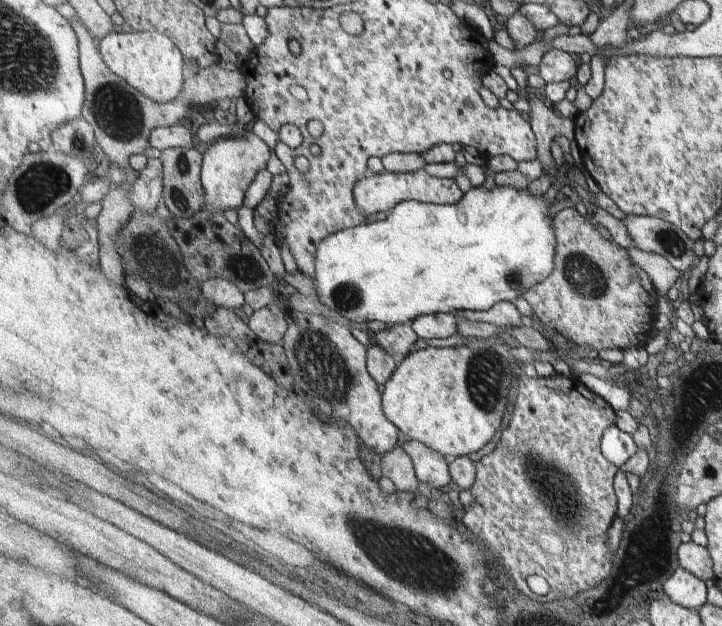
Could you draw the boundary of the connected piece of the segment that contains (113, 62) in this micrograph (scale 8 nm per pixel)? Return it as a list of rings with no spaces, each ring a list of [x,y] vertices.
[[[135,31],[127,32],[111,32],[105,38],[99,40],[100,50],[107,66],[117,76],[126,80],[133,88],[142,92],[145,98],[150,98],[158,103],[167,103],[175,100],[181,93],[184,86],[184,80],[187,77],[186,68],[184,66],[184,53],[166,34],[159,31]]]

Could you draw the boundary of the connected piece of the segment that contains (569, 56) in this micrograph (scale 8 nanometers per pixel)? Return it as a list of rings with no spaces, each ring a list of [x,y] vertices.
[[[551,48],[542,56],[536,71],[549,84],[575,83],[579,65],[574,54],[561,48]]]

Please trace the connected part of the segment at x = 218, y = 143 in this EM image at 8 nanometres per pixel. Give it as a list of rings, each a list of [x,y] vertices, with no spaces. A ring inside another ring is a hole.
[[[247,125],[245,134],[241,136],[230,136],[227,139],[220,137],[215,141],[209,142],[205,149],[204,161],[202,166],[203,186],[207,190],[207,206],[220,210],[237,210],[243,206],[245,202],[245,194],[249,184],[255,180],[255,174],[259,174],[261,170],[265,170],[267,162],[271,158],[271,150],[269,146],[253,134]]]

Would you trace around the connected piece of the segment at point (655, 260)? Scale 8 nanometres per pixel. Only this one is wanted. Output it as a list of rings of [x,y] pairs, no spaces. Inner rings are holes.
[[[629,248],[629,254],[631,254],[631,260],[635,264],[639,264],[643,270],[647,270],[649,278],[653,280],[657,292],[661,290],[663,294],[667,294],[667,290],[673,286],[673,282],[677,280],[677,276],[680,274],[680,270],[677,270],[670,260],[657,252],[645,252],[641,249]]]

